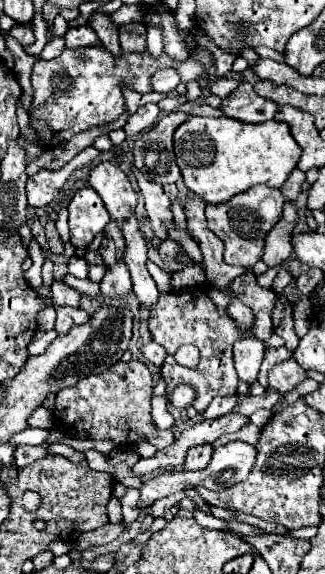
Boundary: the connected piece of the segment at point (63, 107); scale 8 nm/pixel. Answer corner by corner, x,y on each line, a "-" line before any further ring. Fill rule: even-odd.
89,46
71,50
65,48
63,54
55,60
39,60
33,66
31,82
35,88
33,96
33,108
31,108
31,126
37,132
36,144
29,144
25,138
21,138
21,144
25,144
25,150
29,152
29,160
37,158
47,150
61,144
63,140
69,140
73,134
85,132
91,126
113,122
125,112
125,100
123,100
123,84
135,92
149,94
151,88
151,76
159,68
171,68
177,70
181,76
181,82
205,80
211,94
219,98
227,98
235,88
237,80
231,78
211,78
205,64
195,60
177,62
165,52
159,58
153,58
147,50
145,52
121,52
119,56
111,54
103,46

